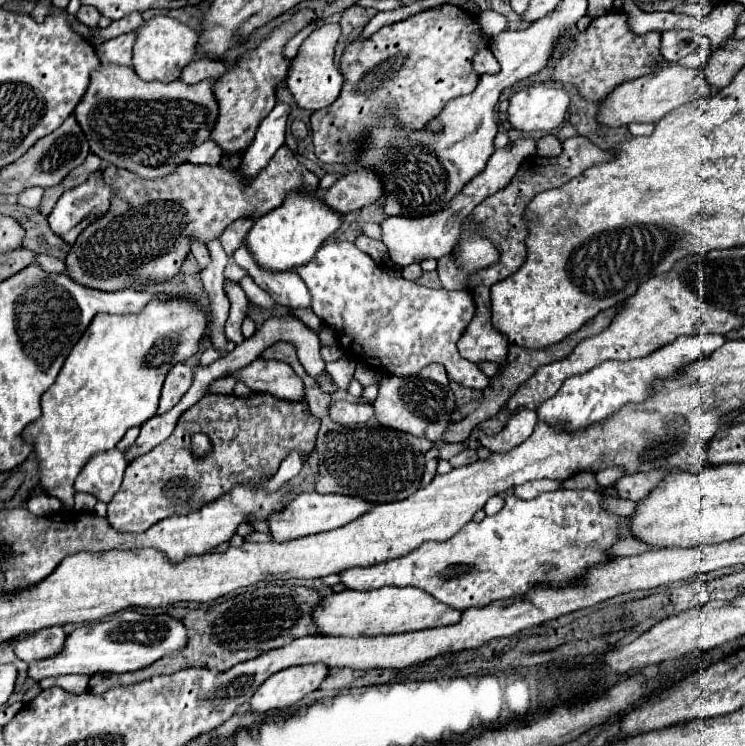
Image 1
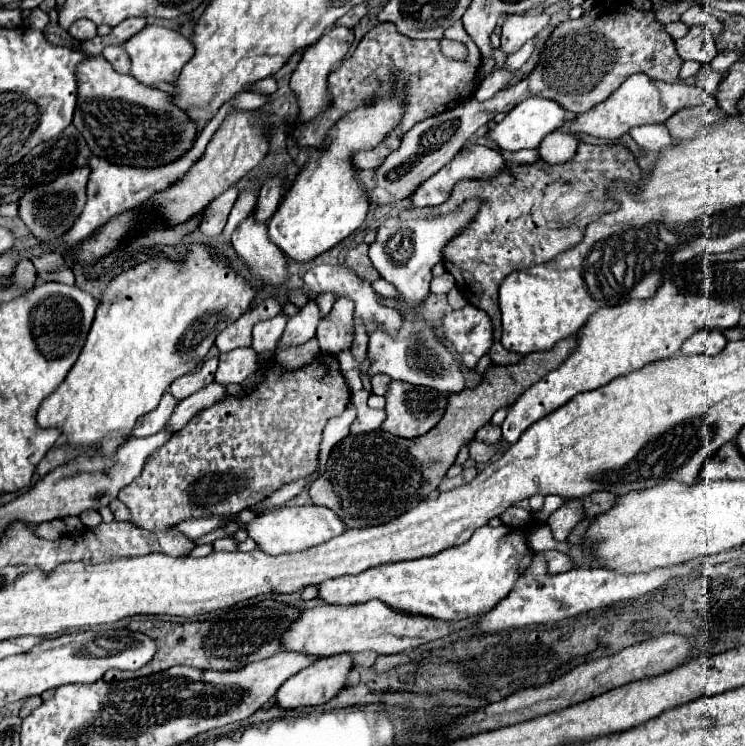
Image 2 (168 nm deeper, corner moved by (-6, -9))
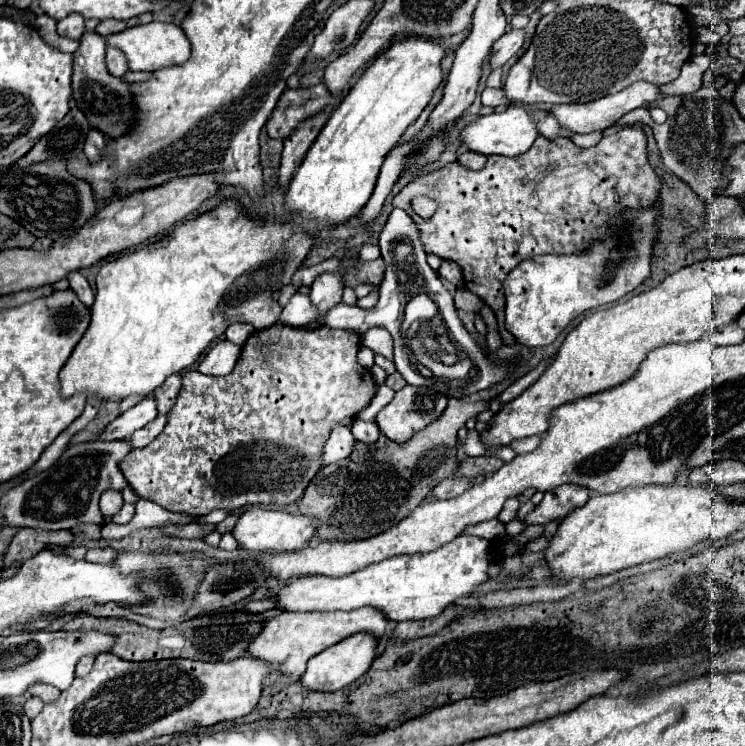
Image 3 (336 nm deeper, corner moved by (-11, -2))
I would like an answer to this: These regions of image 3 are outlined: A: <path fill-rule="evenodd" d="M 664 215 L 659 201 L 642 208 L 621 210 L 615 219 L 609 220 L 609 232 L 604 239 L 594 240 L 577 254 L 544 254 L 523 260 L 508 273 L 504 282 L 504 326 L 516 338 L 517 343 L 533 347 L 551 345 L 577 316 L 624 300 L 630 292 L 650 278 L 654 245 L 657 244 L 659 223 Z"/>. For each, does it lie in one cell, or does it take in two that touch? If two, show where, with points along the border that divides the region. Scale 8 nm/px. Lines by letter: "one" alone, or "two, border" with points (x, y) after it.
A: one

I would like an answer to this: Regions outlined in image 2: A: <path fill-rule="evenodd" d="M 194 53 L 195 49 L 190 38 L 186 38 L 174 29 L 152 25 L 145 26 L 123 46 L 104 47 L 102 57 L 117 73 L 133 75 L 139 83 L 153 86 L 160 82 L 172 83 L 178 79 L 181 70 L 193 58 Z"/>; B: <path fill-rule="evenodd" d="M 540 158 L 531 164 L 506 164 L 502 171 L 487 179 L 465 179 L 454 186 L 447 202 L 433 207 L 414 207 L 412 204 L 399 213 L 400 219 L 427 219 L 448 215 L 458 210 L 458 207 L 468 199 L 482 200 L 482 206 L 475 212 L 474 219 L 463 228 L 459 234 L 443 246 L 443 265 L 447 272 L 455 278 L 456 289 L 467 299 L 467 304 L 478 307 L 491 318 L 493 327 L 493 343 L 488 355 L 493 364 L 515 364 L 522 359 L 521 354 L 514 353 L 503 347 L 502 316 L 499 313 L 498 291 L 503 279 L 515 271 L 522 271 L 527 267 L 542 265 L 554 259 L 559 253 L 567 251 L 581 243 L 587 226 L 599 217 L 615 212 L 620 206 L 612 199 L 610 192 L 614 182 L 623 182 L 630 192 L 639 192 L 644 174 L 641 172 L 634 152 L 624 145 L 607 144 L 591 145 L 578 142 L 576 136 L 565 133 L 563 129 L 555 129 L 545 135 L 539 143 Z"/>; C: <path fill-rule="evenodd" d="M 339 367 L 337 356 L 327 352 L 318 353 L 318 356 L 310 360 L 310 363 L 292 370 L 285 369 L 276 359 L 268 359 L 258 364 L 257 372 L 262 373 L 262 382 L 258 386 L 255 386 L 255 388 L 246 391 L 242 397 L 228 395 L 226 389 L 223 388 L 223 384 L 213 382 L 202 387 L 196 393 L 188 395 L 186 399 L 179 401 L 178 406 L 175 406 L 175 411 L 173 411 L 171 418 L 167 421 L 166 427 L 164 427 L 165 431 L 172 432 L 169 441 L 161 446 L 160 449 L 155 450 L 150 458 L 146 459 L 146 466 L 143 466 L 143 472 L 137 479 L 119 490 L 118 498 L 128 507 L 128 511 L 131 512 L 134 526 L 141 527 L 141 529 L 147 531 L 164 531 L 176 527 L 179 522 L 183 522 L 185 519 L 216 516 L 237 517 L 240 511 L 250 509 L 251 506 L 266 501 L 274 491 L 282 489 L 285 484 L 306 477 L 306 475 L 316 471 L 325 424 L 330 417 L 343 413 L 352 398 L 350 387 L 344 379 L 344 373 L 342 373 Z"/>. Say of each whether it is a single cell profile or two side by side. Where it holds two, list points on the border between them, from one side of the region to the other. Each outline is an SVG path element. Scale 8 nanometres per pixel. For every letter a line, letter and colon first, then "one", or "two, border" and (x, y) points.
A: two, border (122, 46), (122, 49), (129, 57), (130, 73)
B: two, border (578, 142), (576, 151), (566, 161), (550, 163), (539, 158)
C: two, border (227, 395), (201, 409), (180, 429), (172, 433)

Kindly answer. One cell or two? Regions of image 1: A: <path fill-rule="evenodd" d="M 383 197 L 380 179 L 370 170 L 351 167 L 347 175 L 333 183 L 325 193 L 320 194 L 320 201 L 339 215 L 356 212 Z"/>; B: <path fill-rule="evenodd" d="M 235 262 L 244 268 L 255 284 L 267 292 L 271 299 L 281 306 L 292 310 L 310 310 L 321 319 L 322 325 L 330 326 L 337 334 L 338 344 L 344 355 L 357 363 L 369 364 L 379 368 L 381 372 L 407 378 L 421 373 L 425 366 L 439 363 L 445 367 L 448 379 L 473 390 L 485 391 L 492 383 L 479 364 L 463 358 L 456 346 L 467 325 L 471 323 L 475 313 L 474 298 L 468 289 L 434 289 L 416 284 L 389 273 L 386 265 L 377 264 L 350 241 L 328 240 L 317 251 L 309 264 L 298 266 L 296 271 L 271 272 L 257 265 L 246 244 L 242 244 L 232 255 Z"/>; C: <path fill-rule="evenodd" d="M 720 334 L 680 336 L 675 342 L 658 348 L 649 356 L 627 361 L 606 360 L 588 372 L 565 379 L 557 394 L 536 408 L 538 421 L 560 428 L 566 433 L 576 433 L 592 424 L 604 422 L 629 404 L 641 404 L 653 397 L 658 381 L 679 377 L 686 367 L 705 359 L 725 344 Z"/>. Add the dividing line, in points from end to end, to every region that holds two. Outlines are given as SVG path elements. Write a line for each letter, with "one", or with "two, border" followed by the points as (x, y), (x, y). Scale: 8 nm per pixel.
A: one
B: two, border (296, 271), (310, 294), (312, 310)
C: one

